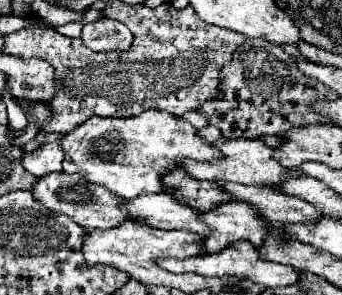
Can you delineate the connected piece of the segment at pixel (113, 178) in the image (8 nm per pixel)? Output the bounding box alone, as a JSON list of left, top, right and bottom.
[58,110,220,200]

